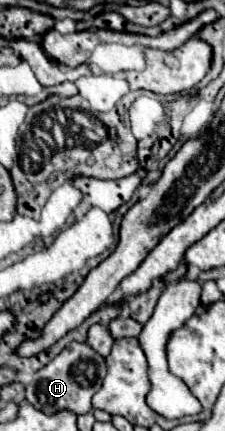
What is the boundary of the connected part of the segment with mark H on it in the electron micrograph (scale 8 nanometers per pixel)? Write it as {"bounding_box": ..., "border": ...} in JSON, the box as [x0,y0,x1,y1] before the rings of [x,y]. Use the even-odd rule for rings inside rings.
{"bounding_box":[26,343,106,415],"border":[[[70,343],[56,355],[46,367],[30,377],[26,383],[26,401],[34,405],[38,411],[52,415],[56,411],[72,411],[76,415],[84,415],[92,411],[90,399],[100,389],[106,377],[106,361],[98,353],[92,353],[86,343]]]}

